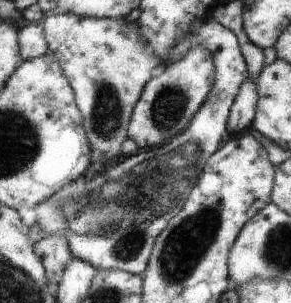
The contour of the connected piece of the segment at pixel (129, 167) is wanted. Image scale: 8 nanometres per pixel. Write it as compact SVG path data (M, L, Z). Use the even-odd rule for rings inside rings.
M213 16L205 21L198 21L194 25L194 30L184 37L177 46L173 47L166 60L176 63L192 51L193 47L207 47L216 60L216 82L213 87L211 97L205 102L204 108L196 114L190 127L167 142L155 148L139 150L134 155L125 158L125 162L119 162L117 166L109 168L103 174L97 174L93 178L85 176L71 185L55 193L49 200L41 203L36 209L38 213L37 224L46 233L46 236L62 235L70 240L70 245L74 255L90 262L101 271L127 271L136 275L144 275L148 270L152 260L152 254L156 248L158 238L168 228L169 223L185 208L192 192L200 184L201 177L205 172L205 167L209 160L217 154L229 137L229 123L233 105L237 102L237 97L247 82L250 68L241 39L238 34L229 26L221 24Z

